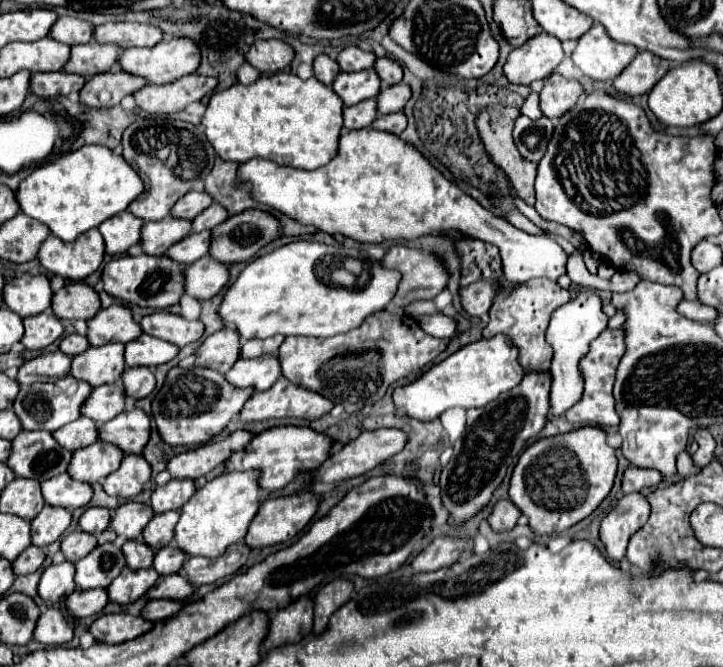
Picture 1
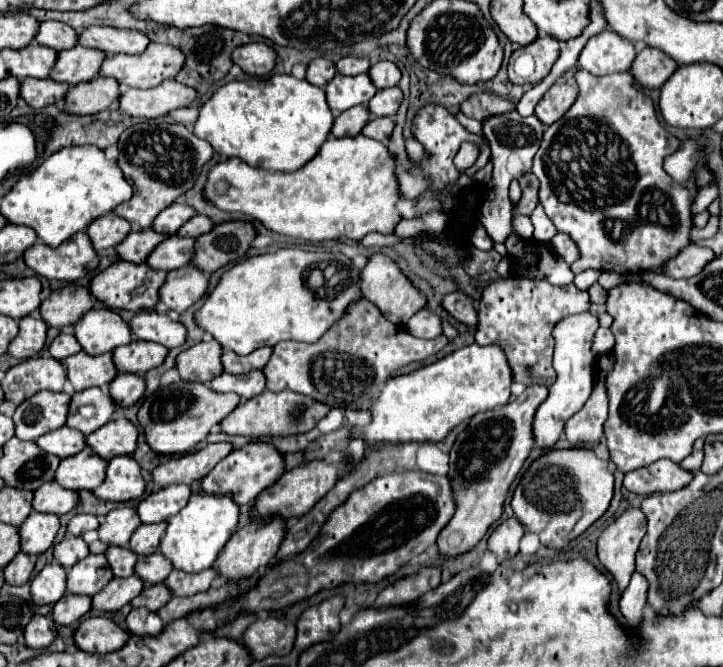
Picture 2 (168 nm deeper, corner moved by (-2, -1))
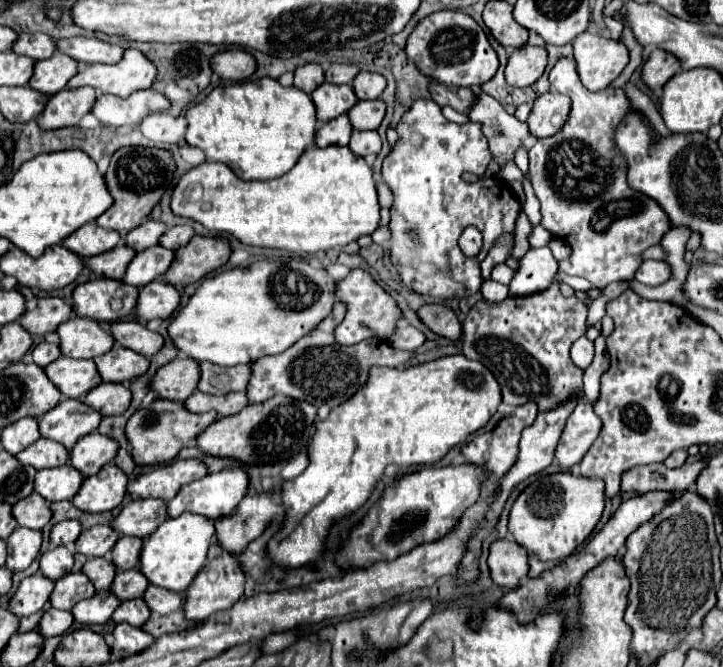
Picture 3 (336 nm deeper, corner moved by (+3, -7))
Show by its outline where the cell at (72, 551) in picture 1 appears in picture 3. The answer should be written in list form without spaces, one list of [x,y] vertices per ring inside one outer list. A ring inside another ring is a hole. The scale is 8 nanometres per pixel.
[[[55,547],[51,551],[45,551],[39,559],[39,571],[51,581],[57,581],[59,577],[67,575],[71,567],[73,567],[73,553],[67,547]]]

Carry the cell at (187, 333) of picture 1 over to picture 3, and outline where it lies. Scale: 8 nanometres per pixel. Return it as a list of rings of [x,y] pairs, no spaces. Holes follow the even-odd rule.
[[[139,321],[111,323],[109,333],[115,339],[115,343],[119,343],[139,355],[145,355],[145,357],[155,355],[163,347],[163,337],[157,331],[149,331]]]

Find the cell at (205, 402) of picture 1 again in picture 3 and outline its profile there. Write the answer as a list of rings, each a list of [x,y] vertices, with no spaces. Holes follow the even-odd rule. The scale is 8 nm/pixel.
[[[163,399],[153,401],[147,409],[135,411],[131,415],[131,419],[127,421],[125,435],[127,435],[127,441],[131,445],[131,457],[137,465],[159,465],[159,463],[173,461],[175,455],[179,453],[179,449],[183,447],[183,443],[193,441],[215,419],[217,419],[217,415],[213,411],[189,413],[183,407],[183,403],[163,401]]]

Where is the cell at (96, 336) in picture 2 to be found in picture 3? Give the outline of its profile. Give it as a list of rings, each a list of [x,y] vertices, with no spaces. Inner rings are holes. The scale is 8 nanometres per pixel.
[[[73,317],[59,325],[59,349],[63,355],[73,359],[93,359],[107,353],[113,347],[109,331],[101,329],[97,321],[87,317]]]

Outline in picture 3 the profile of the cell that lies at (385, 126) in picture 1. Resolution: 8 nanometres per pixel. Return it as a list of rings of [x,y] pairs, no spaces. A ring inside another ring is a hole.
[[[353,131],[349,149],[359,157],[377,155],[381,149],[381,137],[377,135],[377,131]]]

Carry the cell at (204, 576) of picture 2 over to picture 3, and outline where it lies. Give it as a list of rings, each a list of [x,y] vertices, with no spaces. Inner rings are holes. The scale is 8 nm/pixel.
[[[149,585],[147,591],[143,593],[143,601],[147,603],[151,613],[163,617],[163,615],[169,615],[169,613],[181,609],[183,595],[181,593],[171,593],[171,591],[163,589],[163,587]]]

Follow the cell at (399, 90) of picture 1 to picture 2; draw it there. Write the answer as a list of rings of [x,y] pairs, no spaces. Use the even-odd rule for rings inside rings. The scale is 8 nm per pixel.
[[[390,87],[390,89],[378,91],[370,99],[368,109],[374,113],[374,117],[394,117],[400,103],[402,103],[402,89],[400,87]]]

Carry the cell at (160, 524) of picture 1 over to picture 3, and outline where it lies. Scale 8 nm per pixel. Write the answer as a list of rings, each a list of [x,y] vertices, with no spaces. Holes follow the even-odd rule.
[[[119,537],[111,549],[111,561],[117,569],[133,569],[139,563],[143,541],[139,537]]]

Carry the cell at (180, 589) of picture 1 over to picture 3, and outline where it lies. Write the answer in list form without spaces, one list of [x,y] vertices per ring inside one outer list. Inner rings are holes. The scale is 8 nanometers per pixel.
[[[133,599],[133,601],[123,601],[123,603],[115,609],[111,621],[113,621],[113,623],[129,623],[129,625],[133,625],[133,627],[141,627],[141,625],[149,619],[149,615],[151,615],[151,613],[147,611],[145,601],[143,601],[143,599]]]

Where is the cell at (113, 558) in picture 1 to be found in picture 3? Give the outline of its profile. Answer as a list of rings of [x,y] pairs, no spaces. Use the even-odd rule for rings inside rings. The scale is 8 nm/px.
[[[67,573],[55,583],[49,601],[55,609],[69,611],[81,599],[89,599],[93,595],[95,595],[95,587],[83,573]]]

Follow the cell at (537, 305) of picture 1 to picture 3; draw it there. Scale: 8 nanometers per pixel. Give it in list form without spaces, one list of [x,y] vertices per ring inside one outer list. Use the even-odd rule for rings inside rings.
[[[551,285],[549,289],[535,293],[535,295],[525,295],[525,297],[509,297],[499,305],[487,305],[485,301],[479,301],[471,307],[463,321],[463,355],[467,359],[477,359],[481,361],[497,379],[501,385],[501,395],[503,403],[509,405],[523,405],[527,401],[535,401],[541,413],[547,413],[555,409],[555,405],[561,405],[567,401],[567,397],[579,397],[583,399],[583,369],[579,369],[571,357],[569,349],[573,341],[577,341],[581,335],[585,335],[587,325],[587,307],[577,299],[577,297],[563,297],[557,285]]]

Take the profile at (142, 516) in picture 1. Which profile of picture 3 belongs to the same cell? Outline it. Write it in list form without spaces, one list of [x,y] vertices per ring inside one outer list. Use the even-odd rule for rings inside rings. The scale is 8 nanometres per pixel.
[[[95,525],[81,531],[79,539],[75,541],[75,553],[81,553],[85,557],[107,557],[117,539],[119,537],[115,537],[109,525]]]

